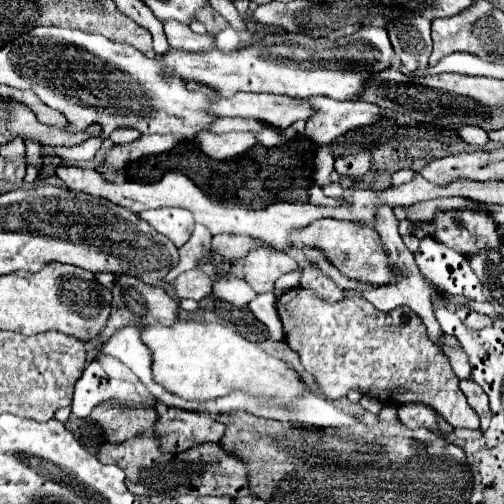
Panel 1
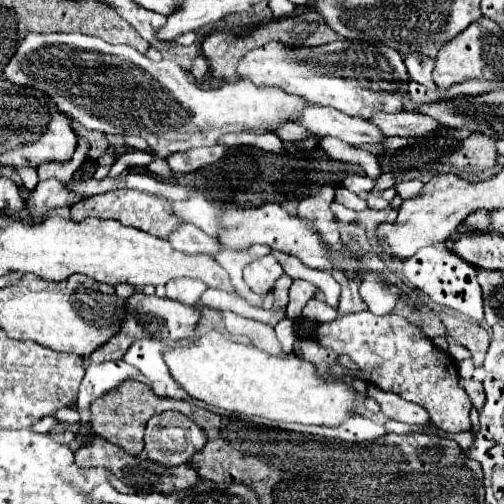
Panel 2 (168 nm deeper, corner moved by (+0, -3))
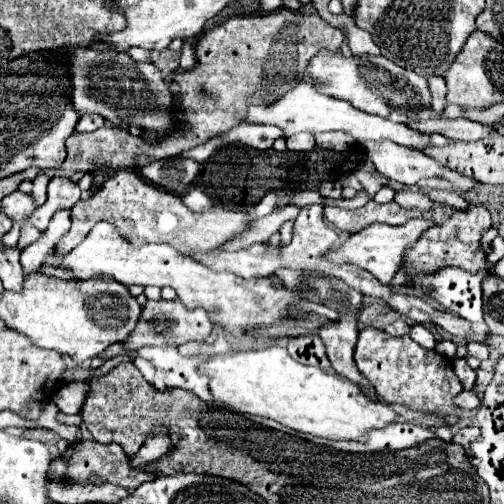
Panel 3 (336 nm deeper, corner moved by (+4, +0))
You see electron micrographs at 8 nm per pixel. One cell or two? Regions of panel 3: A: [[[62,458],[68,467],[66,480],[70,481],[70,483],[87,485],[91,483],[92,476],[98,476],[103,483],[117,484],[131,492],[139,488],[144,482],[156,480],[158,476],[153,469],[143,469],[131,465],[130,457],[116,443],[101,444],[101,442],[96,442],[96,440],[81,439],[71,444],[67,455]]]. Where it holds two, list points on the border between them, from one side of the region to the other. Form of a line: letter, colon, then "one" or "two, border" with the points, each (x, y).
A: one

